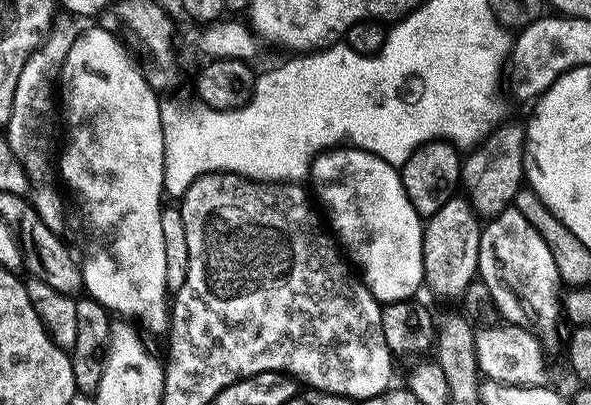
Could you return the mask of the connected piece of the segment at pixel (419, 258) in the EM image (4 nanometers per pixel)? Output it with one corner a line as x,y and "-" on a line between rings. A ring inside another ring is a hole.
336,146
320,152
315,157
315,161
311,163
310,180
313,192
315,187
314,195
317,200
319,195
318,203
321,208
323,203
322,211
325,216
327,211
326,219
329,221
334,239
349,253
350,263
361,273
363,284
371,291
373,298
378,300
380,305
412,299
416,295
415,291
419,287
422,289
425,284
423,278
424,221
417,214
417,210
413,210
413,202
409,202
409,194
405,194
400,169
365,151
364,148

